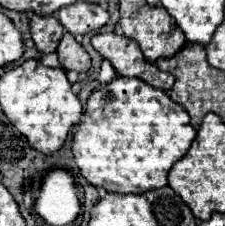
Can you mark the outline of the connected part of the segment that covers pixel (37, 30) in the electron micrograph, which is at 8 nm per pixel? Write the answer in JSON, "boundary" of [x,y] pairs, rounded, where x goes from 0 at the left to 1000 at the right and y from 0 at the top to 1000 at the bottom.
{"boundary":[[[142,71],[133,80],[133,142],[142,142],[142,177],[160,195],[160,212],[178,230],[240,230],[284,124],[276,106],[249,88],[249,71]]]}

